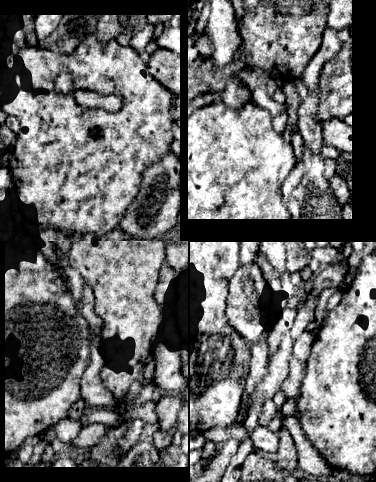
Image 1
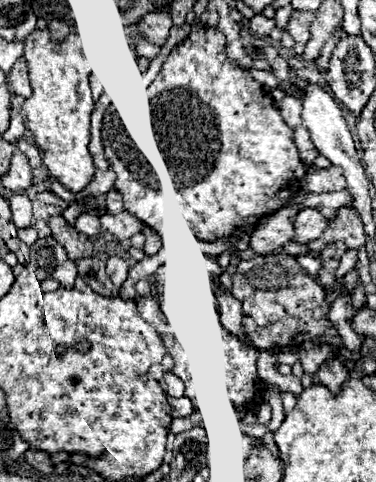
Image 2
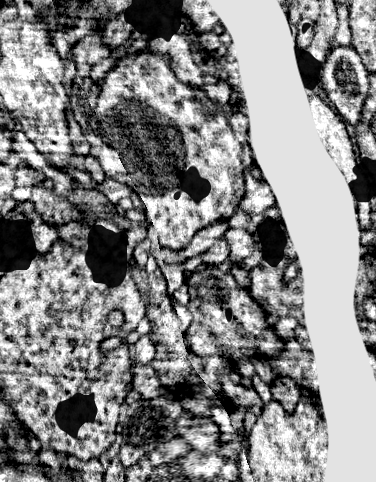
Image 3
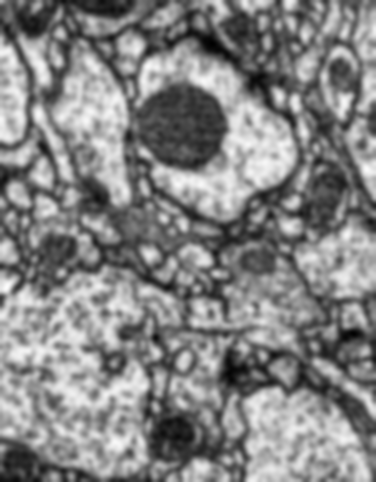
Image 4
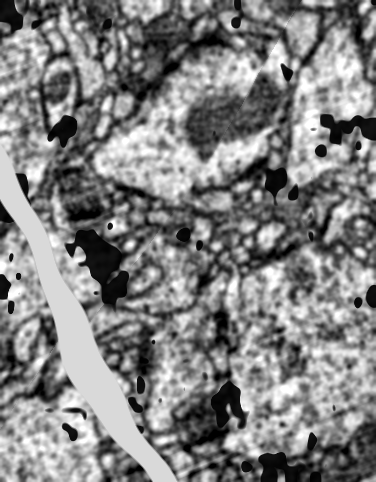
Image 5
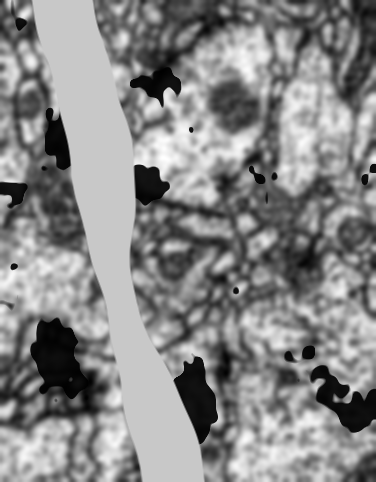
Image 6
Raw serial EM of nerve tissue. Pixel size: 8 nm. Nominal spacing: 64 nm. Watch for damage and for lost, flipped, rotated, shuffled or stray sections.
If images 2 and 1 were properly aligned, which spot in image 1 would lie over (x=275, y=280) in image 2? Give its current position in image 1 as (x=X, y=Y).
(x=288, y=4)

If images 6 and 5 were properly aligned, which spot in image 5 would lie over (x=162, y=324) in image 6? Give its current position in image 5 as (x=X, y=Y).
(x=171, y=290)

